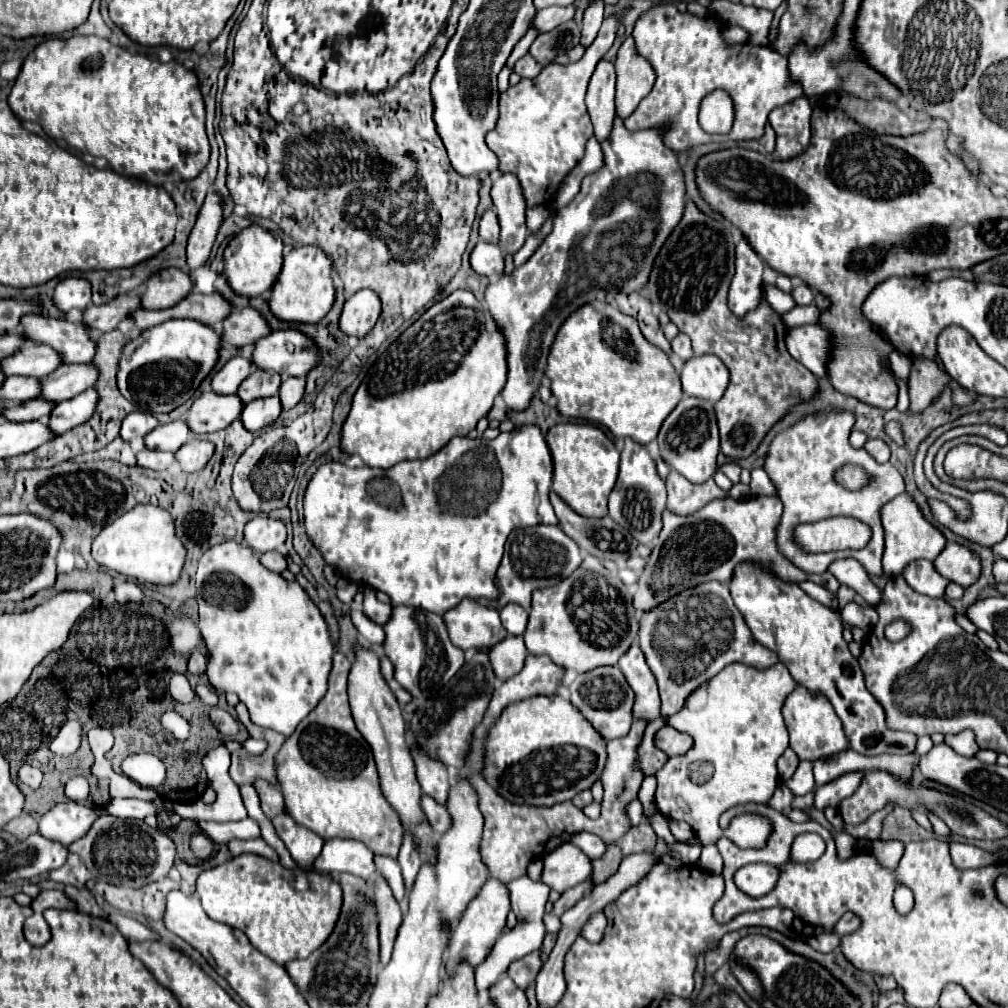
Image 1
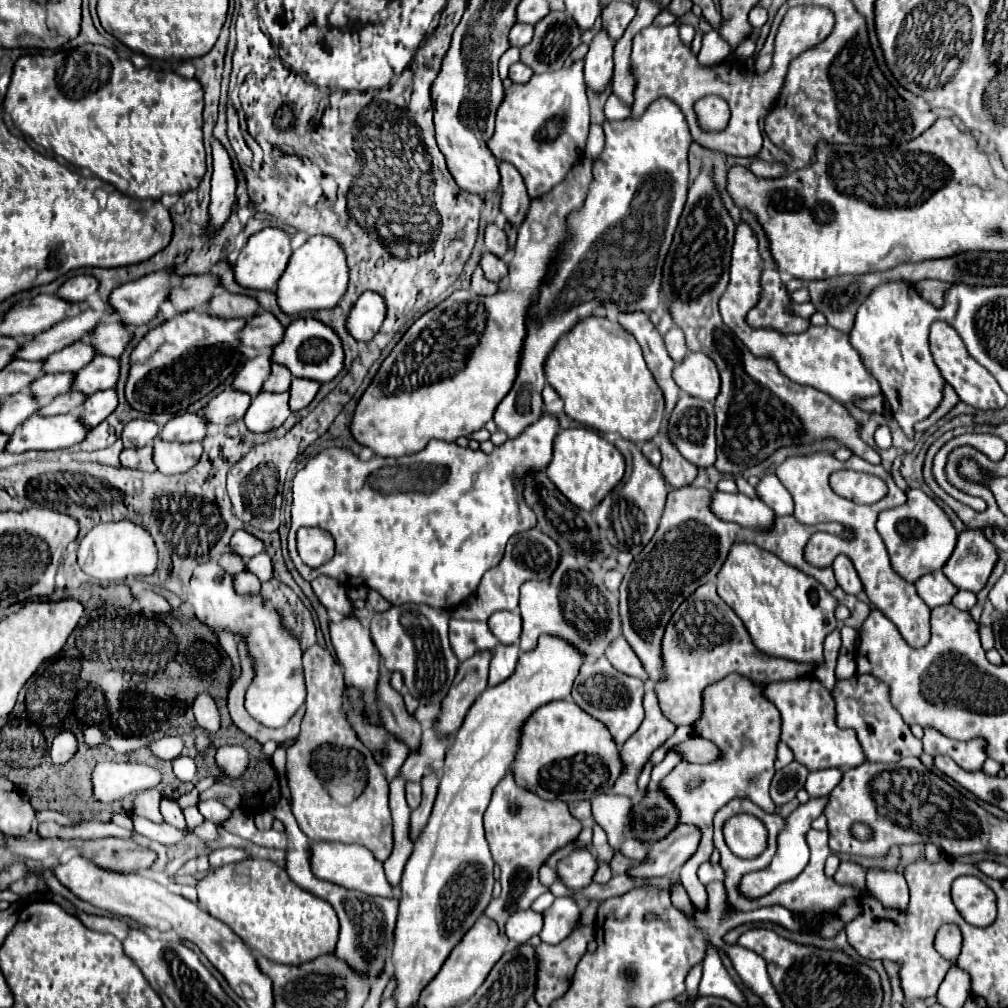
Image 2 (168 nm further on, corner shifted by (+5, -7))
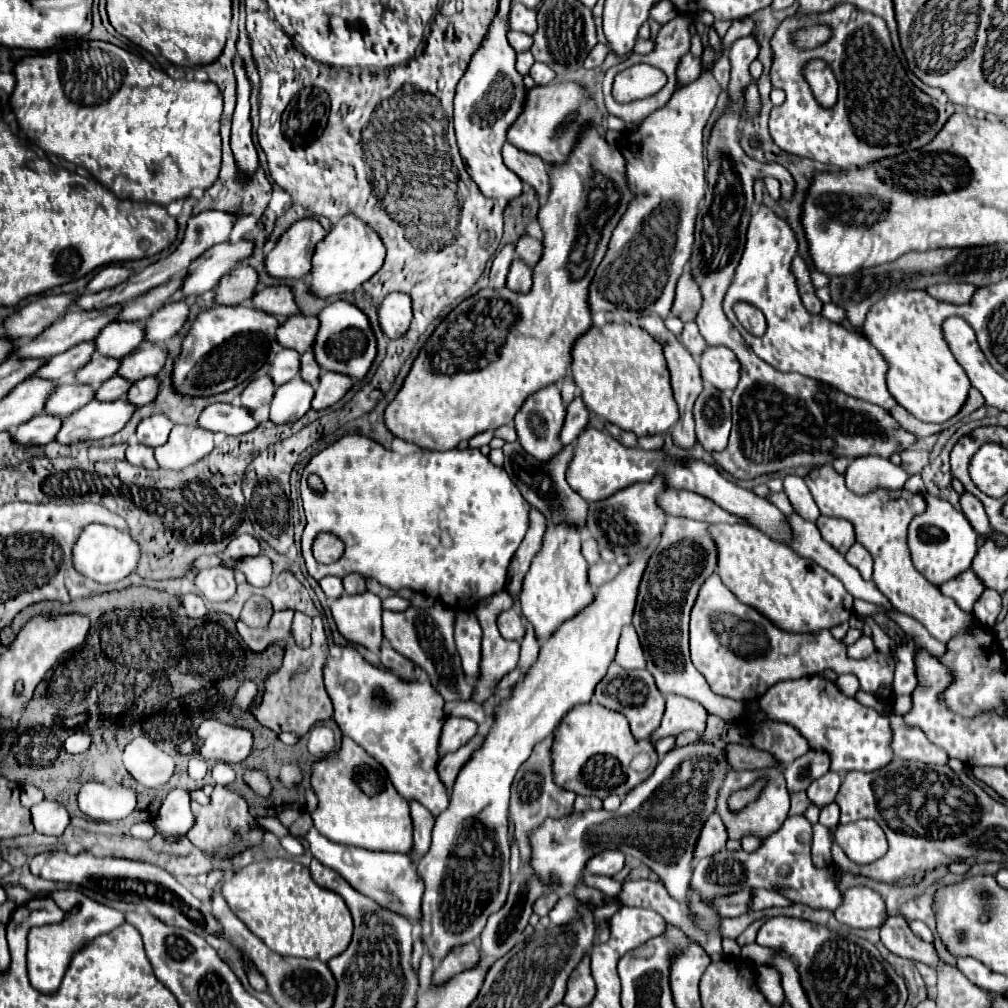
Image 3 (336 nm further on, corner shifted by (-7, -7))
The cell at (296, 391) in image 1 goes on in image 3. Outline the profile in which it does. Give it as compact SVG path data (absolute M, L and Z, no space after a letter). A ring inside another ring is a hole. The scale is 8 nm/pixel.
M322 372L320 374L320 382L316 388L316 396L312 400L312 408L314 410L326 410L332 404L336 404L340 398L344 398L344 394L354 386L352 378L348 378L346 374L336 374L336 372Z

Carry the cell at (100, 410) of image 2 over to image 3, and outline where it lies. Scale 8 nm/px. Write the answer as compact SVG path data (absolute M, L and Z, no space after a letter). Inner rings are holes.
M148 376L148 378L142 378L138 382L134 382L134 386L128 390L126 394L126 400L136 404L136 406L144 406L144 404L150 404L156 396L158 396L158 378L156 376Z

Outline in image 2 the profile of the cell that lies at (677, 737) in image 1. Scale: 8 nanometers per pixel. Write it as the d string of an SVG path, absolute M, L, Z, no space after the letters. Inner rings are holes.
M692 736L686 742L676 744L672 750L678 752L684 762L708 764L708 762L718 758L718 748L710 740L704 740L704 738L698 738L698 736Z

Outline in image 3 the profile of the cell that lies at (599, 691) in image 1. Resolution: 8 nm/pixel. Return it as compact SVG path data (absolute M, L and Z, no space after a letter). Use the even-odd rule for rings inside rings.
M614 662L610 664L608 674L596 686L594 700L608 710L622 712L628 718L630 730L632 730L636 740L652 738L652 734L660 726L660 720L662 720L662 714L664 714L664 702L666 702L664 694L658 692L658 688L654 684L654 678L648 670L624 670L620 666L616 666Z

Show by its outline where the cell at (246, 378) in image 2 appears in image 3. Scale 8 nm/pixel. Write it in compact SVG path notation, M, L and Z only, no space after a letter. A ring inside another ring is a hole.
M282 348L282 350L276 354L274 362L272 362L272 372L270 372L270 376L272 376L272 380L274 380L274 386L276 386L276 378L284 378L284 382L280 382L280 386L282 386L282 384L290 382L292 378L296 378L298 374L300 374L300 354L298 354L296 350Z

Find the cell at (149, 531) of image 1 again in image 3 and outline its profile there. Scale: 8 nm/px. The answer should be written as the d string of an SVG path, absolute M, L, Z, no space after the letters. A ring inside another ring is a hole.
M98 522L88 524L80 532L80 540L76 542L76 546L72 550L72 562L74 562L76 572L80 572L82 576L86 576L94 582L100 582L100 584L118 582L118 580L130 576L136 570L138 558L140 558L140 546L132 540L132 536L128 532L122 532L118 528L98 524Z

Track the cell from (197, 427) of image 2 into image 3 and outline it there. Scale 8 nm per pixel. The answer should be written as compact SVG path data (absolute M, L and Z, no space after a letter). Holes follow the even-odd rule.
M218 402L208 406L200 414L198 426L212 432L226 432L232 436L240 436L240 434L252 432L258 426L258 420L254 420L252 412L244 410L244 406Z

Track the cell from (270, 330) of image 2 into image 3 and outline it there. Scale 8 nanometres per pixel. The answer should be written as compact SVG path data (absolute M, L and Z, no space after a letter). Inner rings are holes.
M296 314L288 318L280 326L280 330L276 330L276 338L282 346L304 354L304 350L312 350L312 342L316 338L318 328L320 328L320 320L316 316Z

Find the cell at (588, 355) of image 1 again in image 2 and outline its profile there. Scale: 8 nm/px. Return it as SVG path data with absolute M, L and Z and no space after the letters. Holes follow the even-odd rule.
M598 316L580 320L556 342L544 372L546 382L564 400L568 418L604 434L618 432L634 444L650 442L658 436L664 418L664 396L646 368L640 344L618 322Z

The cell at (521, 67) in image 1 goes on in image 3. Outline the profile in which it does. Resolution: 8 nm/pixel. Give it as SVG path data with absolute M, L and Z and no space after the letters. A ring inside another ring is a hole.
M536 62L536 64L532 66L532 70L530 70L530 76L534 78L534 82L536 82L538 86L546 86L546 84L550 84L550 82L554 80L556 74L554 74L546 64Z

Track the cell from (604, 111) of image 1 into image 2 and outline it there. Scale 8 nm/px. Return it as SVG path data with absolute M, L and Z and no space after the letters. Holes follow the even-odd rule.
M600 30L600 34L592 40L590 50L584 58L586 86L594 94L602 94L612 80L612 66L614 66L612 64L612 48L614 48L614 40L610 40L604 30Z

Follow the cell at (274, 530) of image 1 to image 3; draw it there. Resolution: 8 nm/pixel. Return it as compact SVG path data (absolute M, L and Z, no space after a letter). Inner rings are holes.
M242 534L242 536L234 538L226 546L226 550L228 550L228 556L232 560L240 560L240 558L246 558L246 556L258 556L260 554L260 544L258 544L258 540L254 536Z

